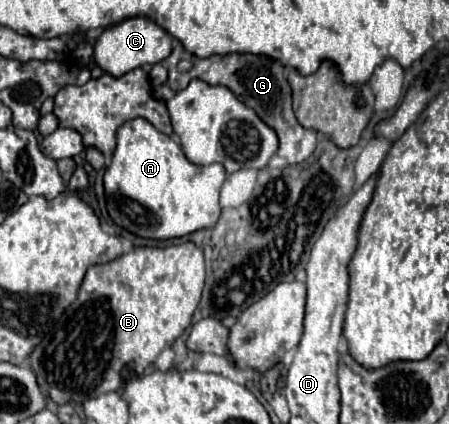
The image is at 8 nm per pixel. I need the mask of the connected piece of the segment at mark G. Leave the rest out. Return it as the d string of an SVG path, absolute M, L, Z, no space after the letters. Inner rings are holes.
M176 43L176 45L174 45L174 49L172 49L172 53L170 53L170 57L166 57L166 63L168 63L168 87L170 87L172 91L180 91L180 89L184 89L184 87L186 87L186 85L188 85L192 79L202 79L202 81L206 81L206 83L210 83L210 85L224 85L224 87L228 87L228 89L230 89L230 91L232 91L232 93L234 93L234 95L236 95L236 97L238 97L238 99L240 99L240 101L242 101L246 107L254 109L254 111L256 111L256 115L258 115L258 117L260 117L260 119L262 119L262 121L264 121L264 123L266 123L270 129L274 129L274 131L276 131L276 135L278 135L278 141L280 141L278 155L280 155L280 157L284 157L284 159L286 159L290 165L302 163L302 161L306 161L306 159L308 159L308 157L314 153L314 147L316 147L318 135L316 135L316 131L314 131L314 129L306 129L306 127L302 127L302 125L298 123L298 119L296 119L296 115L294 115L294 111L292 111L292 89L290 89L290 83L286 81L286 75L284 75L284 69L286 69L286 67L284 67L280 61L274 61L272 57L266 57L266 55L252 55L252 53L228 53L228 55L210 55L210 57L204 57L204 59L200 59L200 57L196 57L196 55L186 55L186 53L182 53L182 51L184 51L184 49L182 49L182 47ZM184 55L186 55L186 57L188 57L188 59L194 63L194 67L192 67L190 71L186 71L186 73L180 73L180 71L176 69L176 65L178 65L178 59L182 59Z

